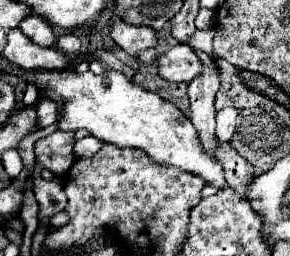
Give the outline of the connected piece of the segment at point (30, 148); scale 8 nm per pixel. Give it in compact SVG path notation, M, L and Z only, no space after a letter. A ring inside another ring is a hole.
M57 122L28 135L19 143L17 150L22 158L24 168L29 172L29 177L27 179L29 184L33 183L32 173L35 165L34 144L40 138L45 137L56 130L58 130Z

